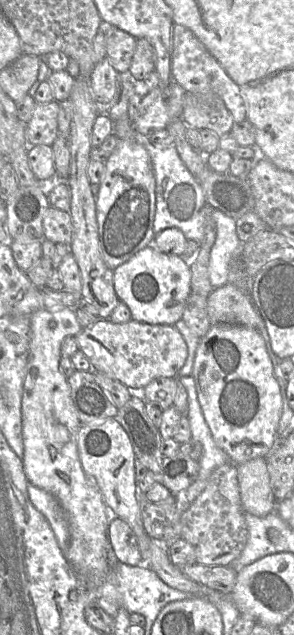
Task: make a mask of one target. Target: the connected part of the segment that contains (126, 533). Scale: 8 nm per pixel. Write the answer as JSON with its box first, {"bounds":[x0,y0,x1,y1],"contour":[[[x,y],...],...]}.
{"bounds":[108,517,145,566],"contour":[[[114,517],[108,524],[108,541],[119,562],[130,566],[145,566],[135,534],[127,522]]]}

